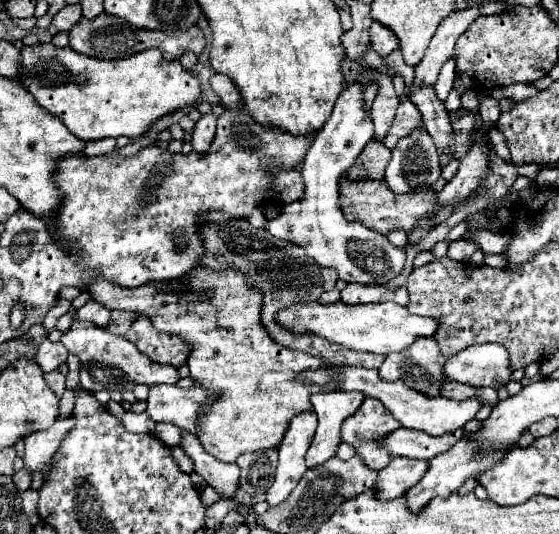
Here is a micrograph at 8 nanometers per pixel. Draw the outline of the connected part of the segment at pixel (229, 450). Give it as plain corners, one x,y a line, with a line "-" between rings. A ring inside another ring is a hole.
196,267
186,275
192,283
192,287
212,287
216,295
212,295
212,301
208,303
196,303
196,307
176,307
176,295
172,295
172,287
168,283
146,283
144,287
116,287
114,283
108,283
106,279
98,279
88,287
88,293
92,299
108,307
110,311
132,311
136,315
148,315
152,325
158,331
168,331
172,335
178,335
184,343
188,343
190,355
188,355
188,369
190,369
190,379
194,381
194,387
204,387
208,391
216,391
216,399
212,403
202,405
200,419
196,423
198,427
198,441
202,447
214,455
220,461
234,463
238,455
258,451
258,449
268,449
268,447
278,447
280,439
288,427
288,419
302,411
310,411
310,395
316,391
334,391
338,389
336,383
326,383
324,387
316,387
310,383
300,383
296,381
296,375
300,369
320,369
320,365
328,367
322,359
316,359
308,353
292,351
286,347
280,347
278,343
272,343
270,335
264,331
260,325
260,295
248,283
246,275
238,273
236,269
224,269
224,271
212,271
208,267

